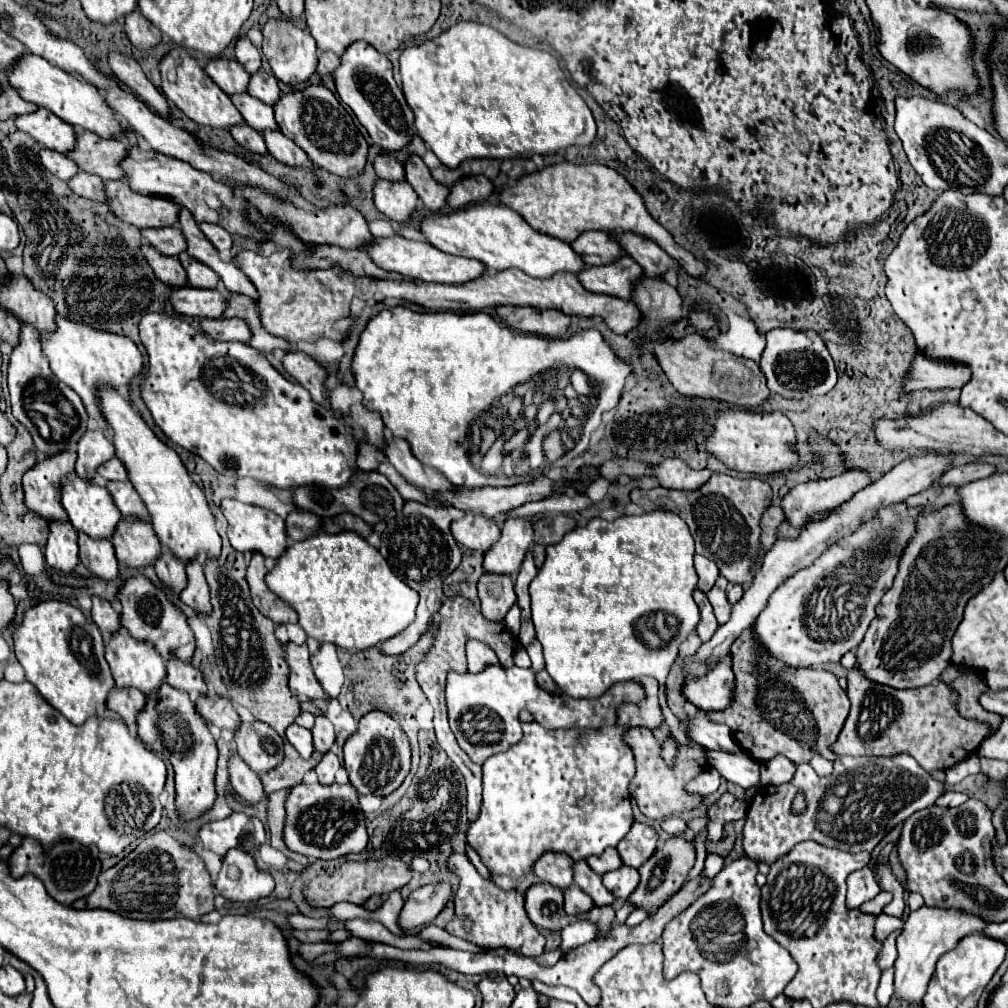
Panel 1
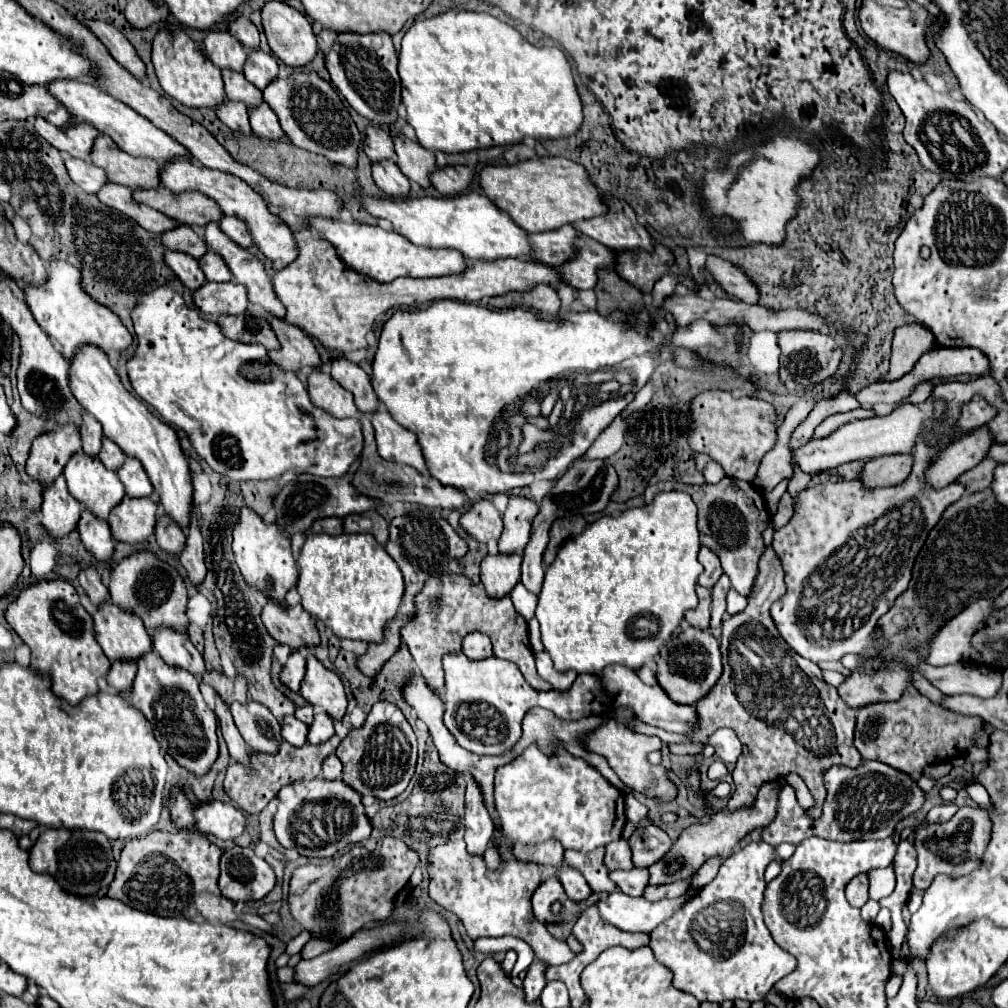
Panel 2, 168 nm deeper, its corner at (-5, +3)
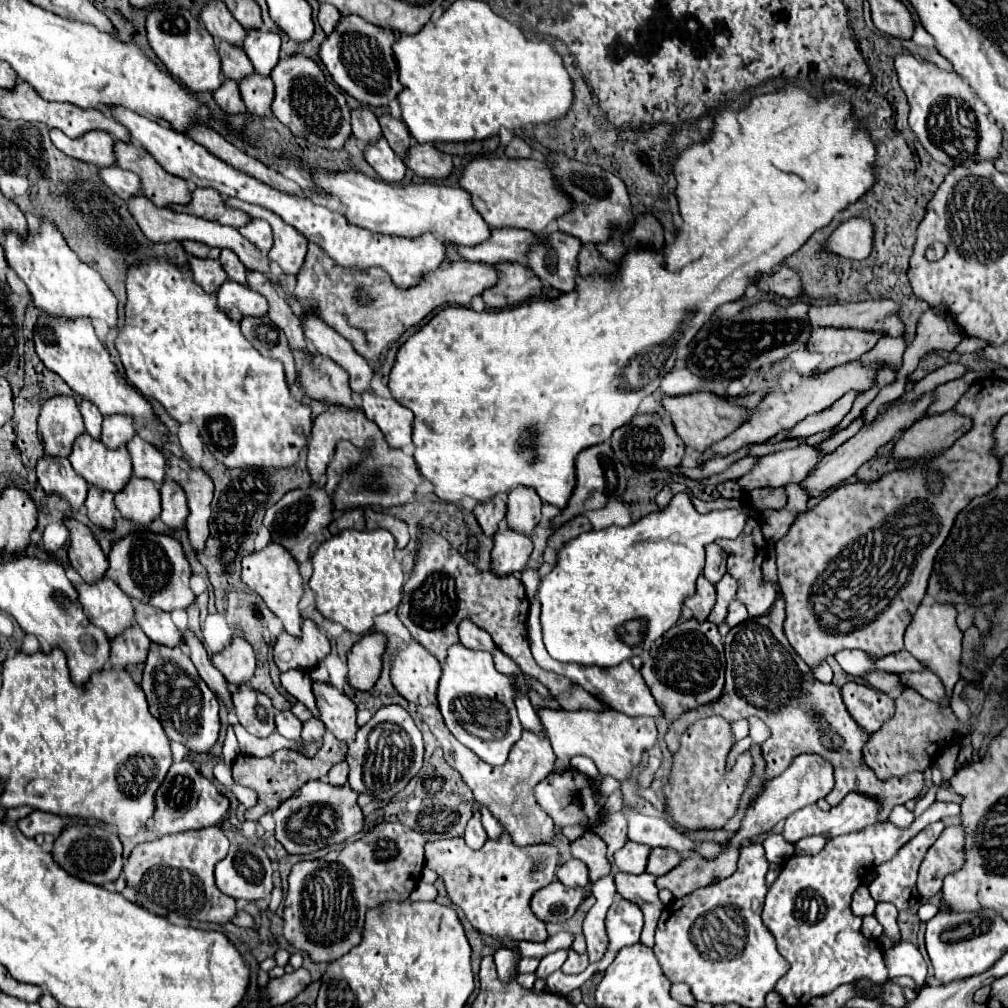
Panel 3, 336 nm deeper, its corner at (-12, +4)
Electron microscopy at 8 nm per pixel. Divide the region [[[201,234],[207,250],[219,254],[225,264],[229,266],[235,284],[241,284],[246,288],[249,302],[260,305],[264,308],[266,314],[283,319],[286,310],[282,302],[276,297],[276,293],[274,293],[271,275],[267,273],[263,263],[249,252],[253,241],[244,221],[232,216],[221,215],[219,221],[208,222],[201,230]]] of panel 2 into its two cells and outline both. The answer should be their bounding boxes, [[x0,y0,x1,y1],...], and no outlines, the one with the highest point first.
[[217,215,253,249],[201,221,286,319]]

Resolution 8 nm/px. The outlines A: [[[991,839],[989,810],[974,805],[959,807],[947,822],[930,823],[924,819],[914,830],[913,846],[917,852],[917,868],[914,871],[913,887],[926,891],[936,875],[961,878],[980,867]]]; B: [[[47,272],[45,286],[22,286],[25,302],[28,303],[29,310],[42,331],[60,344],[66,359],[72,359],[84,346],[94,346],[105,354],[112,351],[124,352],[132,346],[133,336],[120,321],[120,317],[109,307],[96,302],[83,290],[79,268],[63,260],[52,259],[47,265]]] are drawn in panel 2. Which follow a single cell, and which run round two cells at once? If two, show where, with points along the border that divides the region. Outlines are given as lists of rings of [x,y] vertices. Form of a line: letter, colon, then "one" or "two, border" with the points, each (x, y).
A: one
B: one

